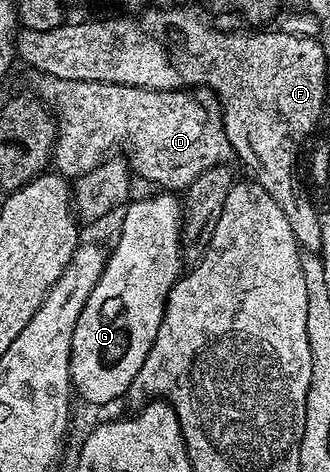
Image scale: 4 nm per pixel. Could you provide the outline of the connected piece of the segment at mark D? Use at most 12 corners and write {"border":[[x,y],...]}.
{"border":[[44,74],[66,178],[116,144],[161,190],[234,159],[216,103]]}

